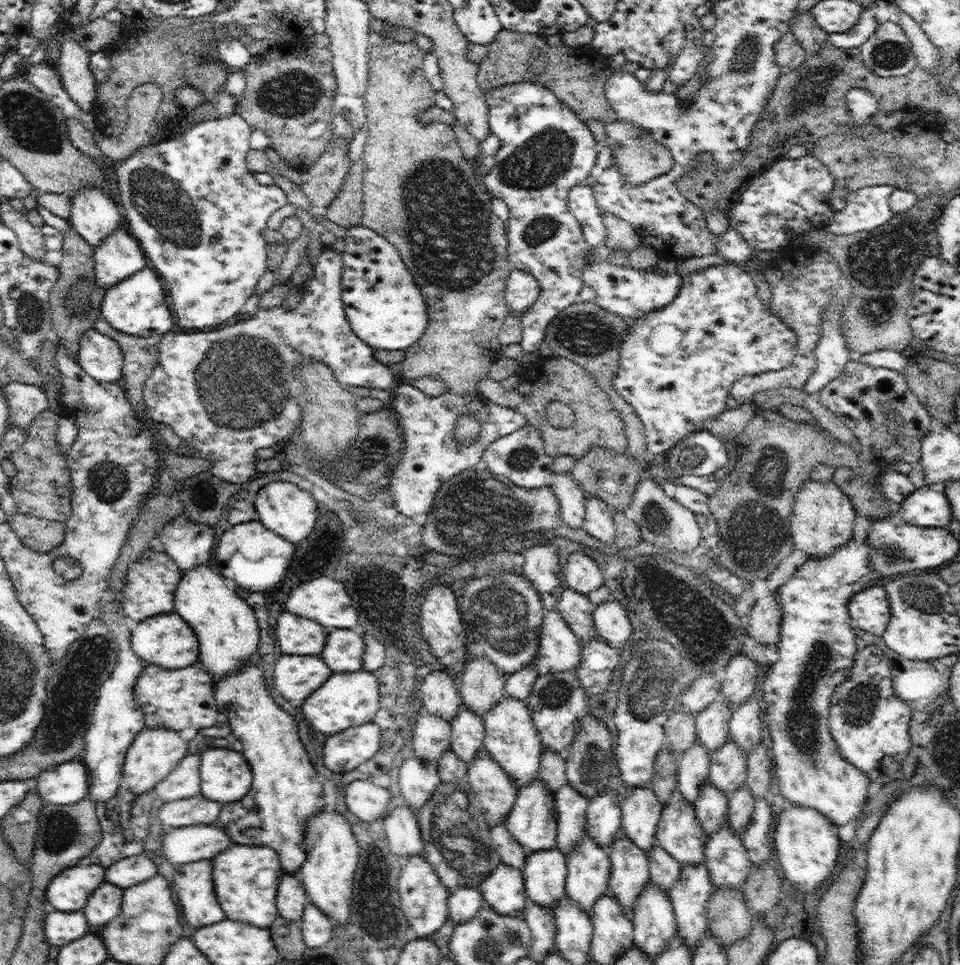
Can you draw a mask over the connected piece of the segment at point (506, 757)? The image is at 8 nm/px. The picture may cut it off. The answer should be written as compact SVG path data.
M506 695L499 698L499 701L485 714L484 720L483 749L498 762L519 792L523 786L539 778L544 751L540 733L532 718L532 710L528 708L525 700Z

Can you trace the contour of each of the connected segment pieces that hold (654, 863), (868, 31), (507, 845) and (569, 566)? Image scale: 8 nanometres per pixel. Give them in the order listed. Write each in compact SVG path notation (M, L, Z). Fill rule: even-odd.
M658 841L647 855L649 858L649 880L668 893L680 876L682 867L680 862L662 849Z
M864 6L860 22L856 22L856 26L846 32L828 34L828 44L846 50L859 48L876 33L878 26L875 12Z
M502 821L489 831L492 848L500 855L501 863L520 869L526 864L527 855L522 845L509 833L507 824Z
M572 552L562 569L568 588L574 592L589 595L604 584L600 567L590 552Z

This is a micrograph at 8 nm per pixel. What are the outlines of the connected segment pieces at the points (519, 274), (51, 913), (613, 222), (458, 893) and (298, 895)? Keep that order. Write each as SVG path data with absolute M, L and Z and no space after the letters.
M511 269L505 299L512 310L524 311L532 306L540 294L539 282L530 273Z
M49 908L45 916L44 935L51 946L64 946L89 934L83 911L56 911Z
M602 212L602 218L607 230L605 242L607 247L628 254L642 245L636 229L632 228L626 221L609 212Z
M460 887L448 897L449 919L456 925L467 923L485 905L479 887Z
M283 871L276 899L278 914L286 920L301 922L307 899L304 885L298 875Z

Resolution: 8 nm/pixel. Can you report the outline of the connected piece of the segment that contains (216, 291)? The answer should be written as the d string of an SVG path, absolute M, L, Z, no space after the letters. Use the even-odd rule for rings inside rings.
M235 113L228 117L220 117L218 120L205 120L188 129L180 137L171 134L170 138L140 147L132 156L126 158L122 165L114 169L115 190L119 193L119 207L123 211L125 226L139 240L149 265L157 272L164 283L168 303L171 306L170 309L174 314L174 318L178 321L178 326L182 328L193 328L202 331L206 327L218 326L232 318L232 316L236 316L240 308L246 304L248 298L255 293L258 281L268 269L268 243L263 239L261 230L266 227L270 215L289 202L282 188L277 185L262 186L256 180L255 173L247 169L246 155L251 149L250 134L252 134L252 131L250 124L244 122L244 118Z

